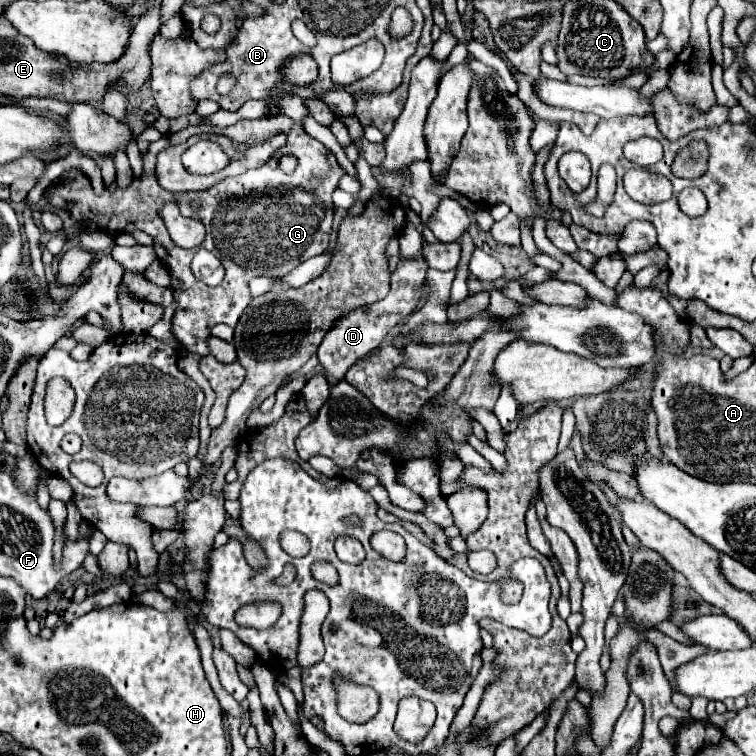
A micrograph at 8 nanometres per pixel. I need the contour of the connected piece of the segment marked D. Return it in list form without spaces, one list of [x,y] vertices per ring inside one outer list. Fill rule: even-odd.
[[[406,222],[402,234],[399,236],[400,250],[402,250],[402,256],[404,260],[398,262],[396,270],[392,272],[390,276],[390,292],[384,300],[378,300],[374,304],[366,304],[362,308],[356,308],[354,312],[348,312],[346,316],[340,316],[338,322],[332,324],[330,332],[326,332],[320,348],[318,348],[318,360],[320,364],[326,368],[326,378],[328,382],[334,386],[340,378],[344,378],[344,372],[358,360],[358,358],[364,358],[366,354],[370,354],[370,350],[376,350],[388,330],[392,326],[396,326],[398,322],[402,322],[404,318],[410,316],[410,312],[416,310],[420,298],[422,298],[422,292],[424,292],[424,274],[426,274],[426,264],[420,262],[420,260],[408,260],[412,256],[416,256],[420,252],[420,246],[422,246],[422,234],[416,232],[416,228]]]

